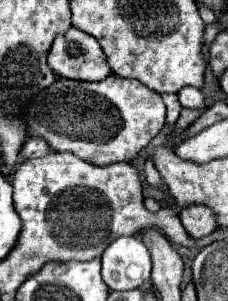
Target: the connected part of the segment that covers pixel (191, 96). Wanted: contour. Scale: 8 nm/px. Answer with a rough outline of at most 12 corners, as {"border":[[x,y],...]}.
{"border":[[181,87],[179,101],[183,107],[205,107],[205,97],[195,87]]}

